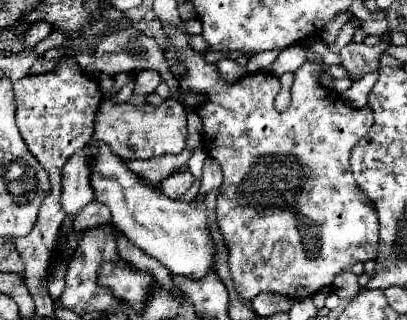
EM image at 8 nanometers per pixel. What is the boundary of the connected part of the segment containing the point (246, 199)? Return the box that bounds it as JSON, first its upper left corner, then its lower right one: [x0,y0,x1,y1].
[164,30,378,300]

